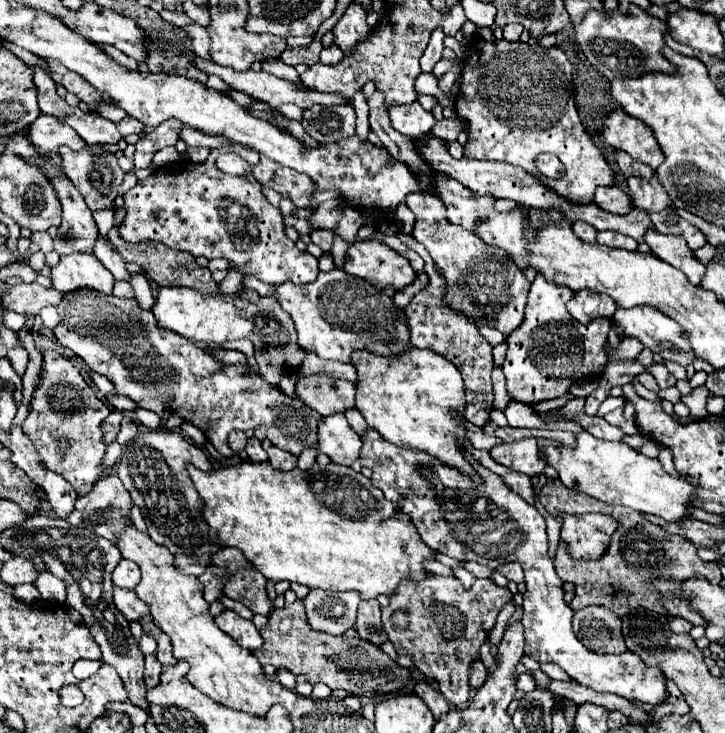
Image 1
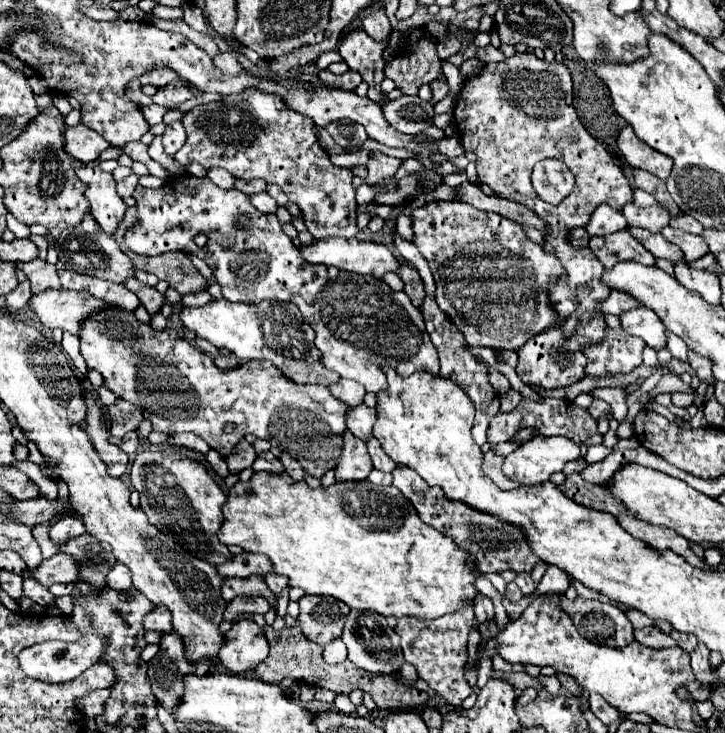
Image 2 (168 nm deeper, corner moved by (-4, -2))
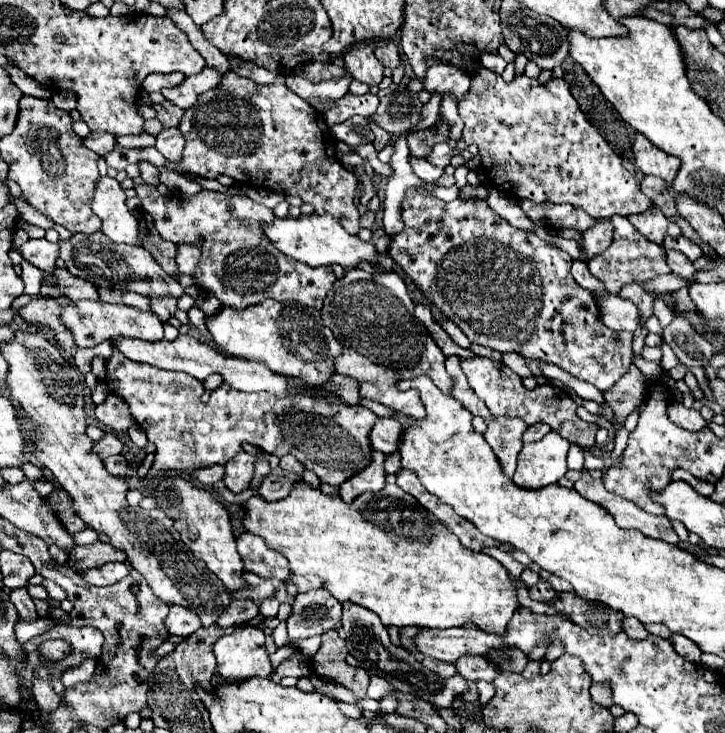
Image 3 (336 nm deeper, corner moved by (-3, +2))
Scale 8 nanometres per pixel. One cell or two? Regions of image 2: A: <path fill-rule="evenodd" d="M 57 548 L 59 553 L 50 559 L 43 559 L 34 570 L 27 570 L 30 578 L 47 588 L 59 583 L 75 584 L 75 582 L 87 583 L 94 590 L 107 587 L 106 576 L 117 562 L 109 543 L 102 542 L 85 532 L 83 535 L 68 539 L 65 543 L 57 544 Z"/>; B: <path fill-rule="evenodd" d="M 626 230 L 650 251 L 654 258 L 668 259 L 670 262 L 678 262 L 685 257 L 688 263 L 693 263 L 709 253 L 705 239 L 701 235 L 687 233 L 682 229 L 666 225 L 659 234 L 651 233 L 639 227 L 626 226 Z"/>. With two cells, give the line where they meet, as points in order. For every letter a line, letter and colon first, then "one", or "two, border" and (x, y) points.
A: two, border (59, 552), (69, 554), (76, 562), (77, 572), (75, 581)
B: two, border (661, 231), (661, 234), (672, 242), (683, 255)

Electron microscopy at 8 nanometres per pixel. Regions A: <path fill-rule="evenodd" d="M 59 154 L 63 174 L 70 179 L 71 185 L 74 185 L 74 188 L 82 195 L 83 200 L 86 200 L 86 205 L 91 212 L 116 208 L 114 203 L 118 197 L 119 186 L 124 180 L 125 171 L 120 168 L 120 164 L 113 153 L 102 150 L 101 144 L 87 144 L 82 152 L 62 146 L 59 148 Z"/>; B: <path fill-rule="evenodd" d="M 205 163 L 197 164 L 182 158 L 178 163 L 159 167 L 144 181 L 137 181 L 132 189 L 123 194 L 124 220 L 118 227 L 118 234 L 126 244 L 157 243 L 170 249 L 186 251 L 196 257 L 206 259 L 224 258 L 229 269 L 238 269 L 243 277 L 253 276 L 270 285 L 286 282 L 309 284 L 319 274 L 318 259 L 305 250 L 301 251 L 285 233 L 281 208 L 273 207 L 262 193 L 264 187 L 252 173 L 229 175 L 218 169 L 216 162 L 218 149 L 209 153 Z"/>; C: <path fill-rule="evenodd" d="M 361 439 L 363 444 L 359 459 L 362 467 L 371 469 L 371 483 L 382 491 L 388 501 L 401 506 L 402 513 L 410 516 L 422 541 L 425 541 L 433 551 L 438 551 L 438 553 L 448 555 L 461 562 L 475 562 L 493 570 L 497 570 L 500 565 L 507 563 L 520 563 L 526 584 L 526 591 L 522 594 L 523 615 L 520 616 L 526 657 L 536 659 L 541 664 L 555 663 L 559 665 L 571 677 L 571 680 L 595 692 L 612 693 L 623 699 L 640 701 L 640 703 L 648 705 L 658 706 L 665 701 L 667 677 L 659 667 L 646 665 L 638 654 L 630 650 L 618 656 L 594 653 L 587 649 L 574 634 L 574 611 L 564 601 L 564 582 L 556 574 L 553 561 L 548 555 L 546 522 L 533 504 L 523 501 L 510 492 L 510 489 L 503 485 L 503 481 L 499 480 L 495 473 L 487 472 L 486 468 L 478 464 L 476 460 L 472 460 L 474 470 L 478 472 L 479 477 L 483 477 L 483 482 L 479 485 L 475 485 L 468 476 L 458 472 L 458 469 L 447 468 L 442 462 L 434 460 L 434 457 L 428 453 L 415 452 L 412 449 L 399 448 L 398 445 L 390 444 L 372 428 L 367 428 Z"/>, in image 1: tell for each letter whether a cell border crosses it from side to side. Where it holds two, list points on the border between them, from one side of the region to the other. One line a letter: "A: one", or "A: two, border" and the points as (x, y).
A: one
B: one
C: one

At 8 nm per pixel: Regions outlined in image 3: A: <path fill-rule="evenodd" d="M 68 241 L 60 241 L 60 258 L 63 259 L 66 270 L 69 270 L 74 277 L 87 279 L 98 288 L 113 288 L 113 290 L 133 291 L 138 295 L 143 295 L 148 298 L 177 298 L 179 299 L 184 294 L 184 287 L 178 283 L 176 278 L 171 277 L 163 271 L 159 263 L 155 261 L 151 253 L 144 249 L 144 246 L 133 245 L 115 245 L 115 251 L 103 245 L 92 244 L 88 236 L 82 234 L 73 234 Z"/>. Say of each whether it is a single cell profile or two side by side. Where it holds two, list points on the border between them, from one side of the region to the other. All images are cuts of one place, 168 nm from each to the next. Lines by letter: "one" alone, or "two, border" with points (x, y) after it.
A: one

